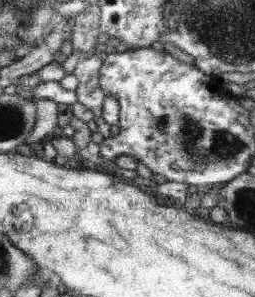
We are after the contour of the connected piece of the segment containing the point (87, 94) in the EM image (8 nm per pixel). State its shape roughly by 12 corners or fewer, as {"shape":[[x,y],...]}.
{"shape":[[81,58],[72,73],[79,79],[79,102],[96,117],[105,93],[99,86],[102,60]]}

